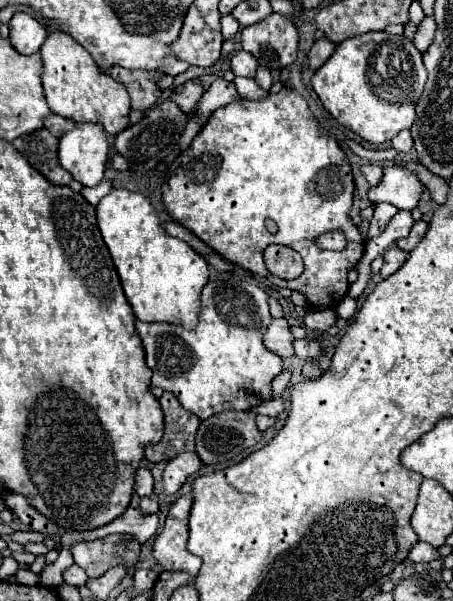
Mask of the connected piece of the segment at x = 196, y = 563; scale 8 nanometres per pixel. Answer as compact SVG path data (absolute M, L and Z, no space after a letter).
M192 494L180 496L170 506L164 530L158 534L152 554L164 570L172 572L184 570L194 577L202 565L202 559L186 550L190 510L192 510Z

